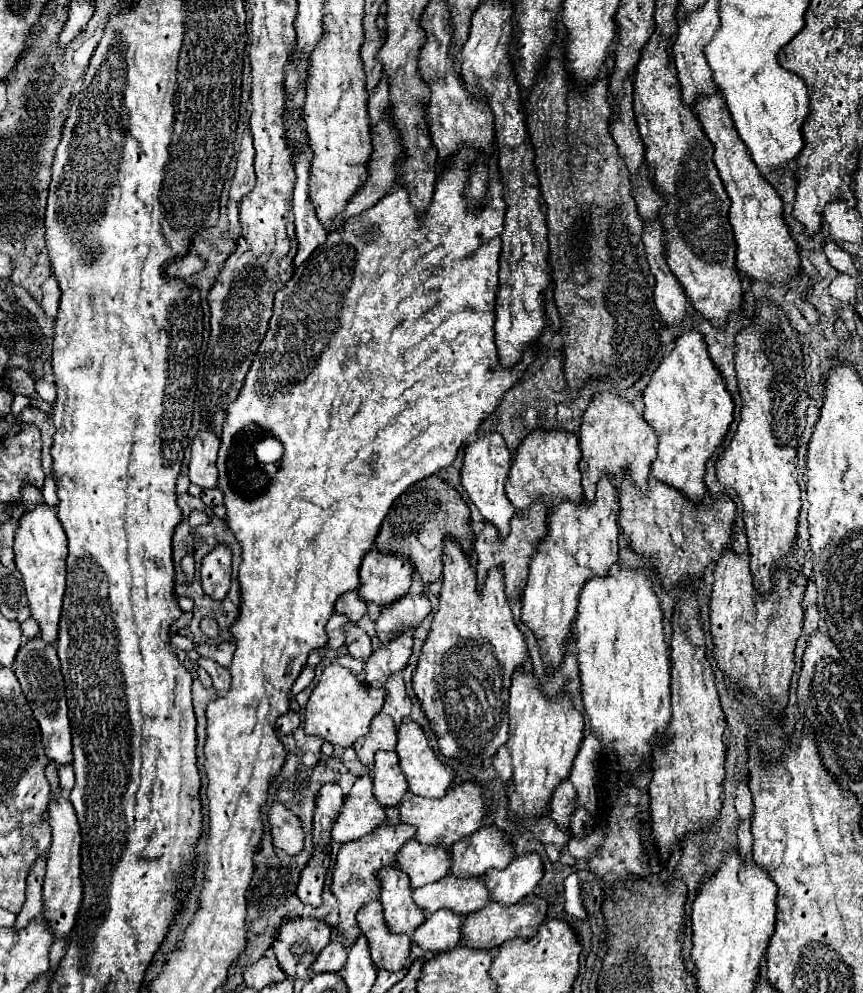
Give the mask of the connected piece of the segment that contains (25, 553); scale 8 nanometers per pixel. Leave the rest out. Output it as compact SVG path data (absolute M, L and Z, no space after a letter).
M39 502L33 506L33 510L27 510L19 518L19 528L15 530L15 564L25 582L31 618L39 622L41 636L45 642L53 642L57 638L57 624L67 574L65 560L67 560L67 536L57 518L57 510L55 506Z

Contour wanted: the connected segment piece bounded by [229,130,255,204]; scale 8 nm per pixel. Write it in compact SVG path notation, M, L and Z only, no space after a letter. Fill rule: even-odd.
M243 132L243 142L237 154L237 170L231 182L231 190L229 190L229 198L237 204L241 204L243 196L253 190L255 184L255 172L253 172L253 160L255 160L255 148L251 142L251 132Z

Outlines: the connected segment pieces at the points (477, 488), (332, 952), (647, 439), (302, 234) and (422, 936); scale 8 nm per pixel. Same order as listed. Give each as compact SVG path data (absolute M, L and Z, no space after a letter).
M489 432L489 434L485 434L485 438L477 438L475 442L465 446L465 458L463 458L463 468L461 468L461 484L467 490L473 504L479 508L483 520L497 526L499 536L509 534L509 530L511 530L509 520L515 514L515 508L509 504L507 494L505 494L505 486L503 486L505 476L509 474L509 466L511 466L511 454L507 450L503 436L497 436L497 432Z
M333 936L331 942L323 948L323 952L313 962L311 970L315 974L319 972L339 972L345 966L347 960L347 946L343 944L341 936Z
M609 390L597 392L583 412L583 424L579 430L579 446L583 452L581 472L583 472L583 496L585 500L595 498L595 484L603 472L613 478L623 470L633 472L633 480L643 490L649 480L649 466L657 452L657 434L647 424L647 420L637 412L635 404L627 402L623 396L617 396Z
M297 142L297 160L295 160L295 190L293 190L293 212L295 212L295 230L297 230L297 242L299 250L293 260L295 266L305 262L309 254L325 242L327 232L321 222L317 222L317 210L313 208L309 200L309 180L311 180L311 158L313 152L309 144Z
M441 908L429 914L429 918L415 930L413 942L431 952L453 950L463 936L461 926L463 926L463 916L449 912L447 908Z

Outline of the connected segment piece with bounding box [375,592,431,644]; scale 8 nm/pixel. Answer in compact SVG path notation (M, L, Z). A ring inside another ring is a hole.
M405 594L397 604L387 604L375 622L377 636L383 644L393 640L399 632L415 628L431 612L431 602L427 594Z

